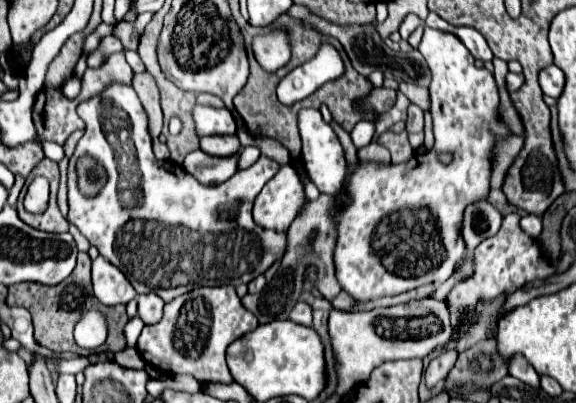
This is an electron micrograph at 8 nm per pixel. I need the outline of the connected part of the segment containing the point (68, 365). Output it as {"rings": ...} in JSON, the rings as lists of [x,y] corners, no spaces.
{"rings":[[[60,357],[60,373],[80,373],[90,365],[86,357]]]}

